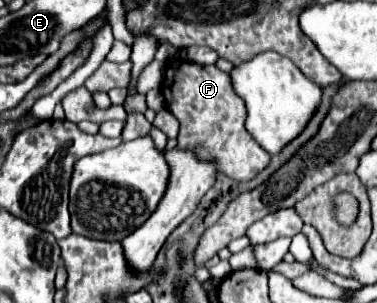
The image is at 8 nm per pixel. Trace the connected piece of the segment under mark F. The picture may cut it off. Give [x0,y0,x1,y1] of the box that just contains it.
[161,60,271,182]

